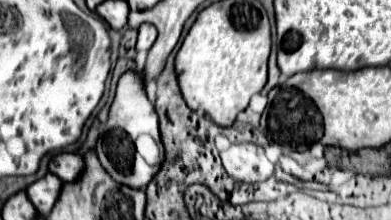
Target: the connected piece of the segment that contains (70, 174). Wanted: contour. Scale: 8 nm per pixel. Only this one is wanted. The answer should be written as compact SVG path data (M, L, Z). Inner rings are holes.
M59 153L51 159L49 171L57 175L63 183L77 181L77 177L81 177L81 173L85 171L85 161L81 155L75 153Z

